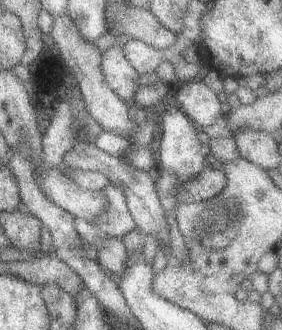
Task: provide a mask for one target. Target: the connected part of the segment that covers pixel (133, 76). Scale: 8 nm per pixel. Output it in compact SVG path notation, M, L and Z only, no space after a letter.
M122 43L104 50L100 60L101 74L104 83L121 100L130 103L139 88L139 74L126 60Z

